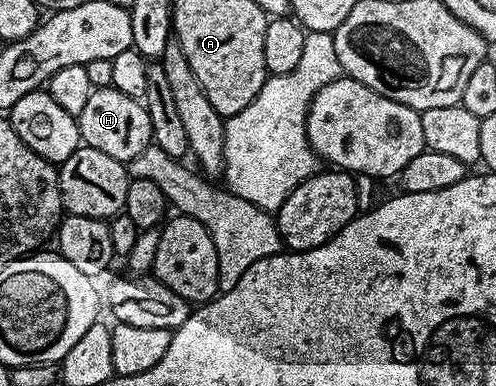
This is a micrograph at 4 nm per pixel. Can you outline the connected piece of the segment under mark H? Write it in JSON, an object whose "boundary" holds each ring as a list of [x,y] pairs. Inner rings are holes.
{"boundary":[[[111,87],[93,88],[90,99],[86,99],[86,107],[82,107],[78,120],[81,142],[94,147],[94,151],[110,155],[110,159],[131,163],[138,155],[142,155],[142,151],[146,151],[148,145],[153,144],[150,115],[143,100],[122,95],[122,91]]]}

